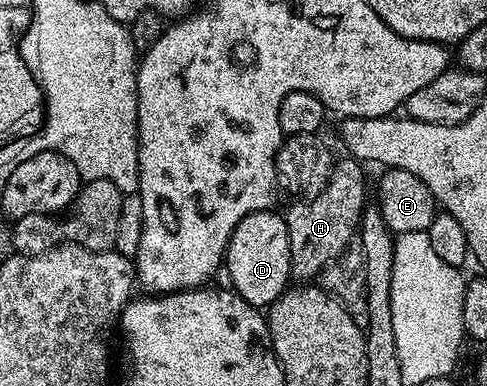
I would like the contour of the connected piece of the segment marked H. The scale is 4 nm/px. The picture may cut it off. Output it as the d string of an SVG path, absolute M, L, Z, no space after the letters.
M345 156L342 162L340 159L334 165L331 176L319 196L294 201L292 203L294 206L290 210L286 209L284 211L285 223L287 224L287 240L291 240L291 264L289 265L289 273L294 279L316 279L320 275L321 270L327 268L327 264L331 264L344 250L349 249L361 225L361 214L367 209L367 202L365 202L364 169L366 170L366 167L358 159L352 156Z

